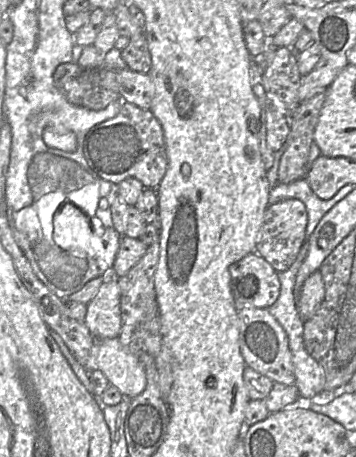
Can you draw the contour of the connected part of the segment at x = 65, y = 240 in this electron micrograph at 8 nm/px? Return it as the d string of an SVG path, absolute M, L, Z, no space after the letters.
M70 202L62 205L54 214L53 226L55 242L65 249L75 249L75 243L99 242L88 216Z

